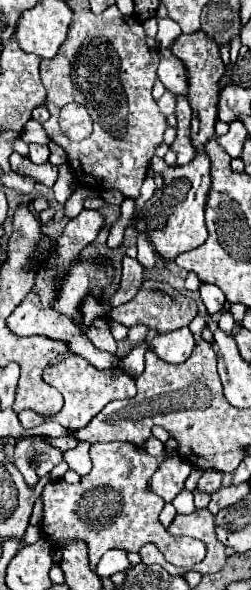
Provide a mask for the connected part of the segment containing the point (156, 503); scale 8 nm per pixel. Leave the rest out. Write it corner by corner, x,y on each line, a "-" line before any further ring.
114,441
114,443
94,443
92,449
90,449
90,457
92,457
94,467
88,475
82,475
80,483
68,485
64,479
58,479
58,481
48,483
42,491
42,501
44,501
42,529
52,543
56,543
60,547
66,539
86,541
92,569
96,567
96,563
100,561
100,557
108,549
140,551
140,547
146,545
146,543
154,543
160,551
164,551
166,560
176,567
188,567
190,569
204,559
204,555
206,555
204,543
198,543
198,539
186,539
186,536
176,537
176,541
174,541
174,537
166,531
166,527
162,527
162,523
158,521
158,515
164,507
164,501
156,493
152,493
150,487
148,487
150,477
158,469
158,459
156,457
148,455
146,451
138,449
132,443
118,443
118,441

